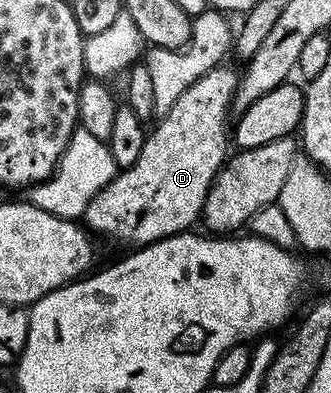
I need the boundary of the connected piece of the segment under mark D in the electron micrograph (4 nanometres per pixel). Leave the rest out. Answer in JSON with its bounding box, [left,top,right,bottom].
[83,66,239,248]

